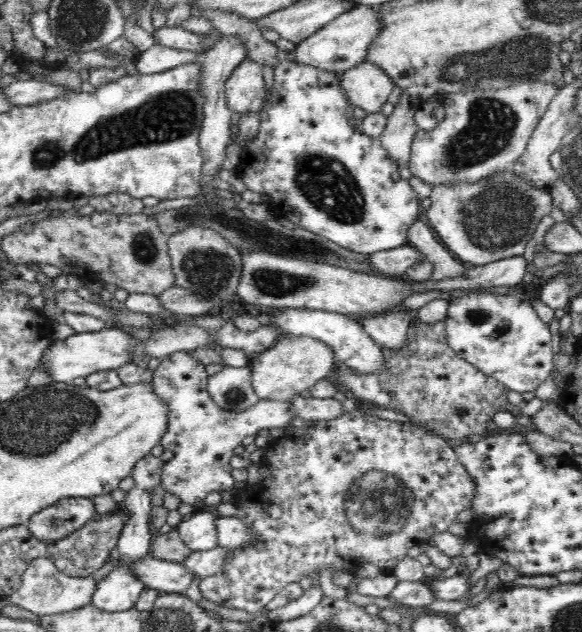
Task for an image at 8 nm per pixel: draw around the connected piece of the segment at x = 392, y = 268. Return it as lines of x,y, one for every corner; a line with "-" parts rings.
409,244
369,254
368,258
374,274
384,277
403,277
405,271
418,260
426,260
425,255

